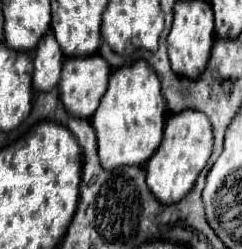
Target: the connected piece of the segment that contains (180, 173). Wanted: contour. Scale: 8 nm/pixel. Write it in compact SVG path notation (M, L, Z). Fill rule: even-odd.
M184 109L182 113L172 113L166 119L164 139L162 139L160 147L156 149L156 153L146 163L146 185L148 185L148 189L162 203L178 203L194 187L194 181L196 181L198 173L204 169L210 153L212 153L212 127L210 127L208 117L204 113L194 111L194 109Z

